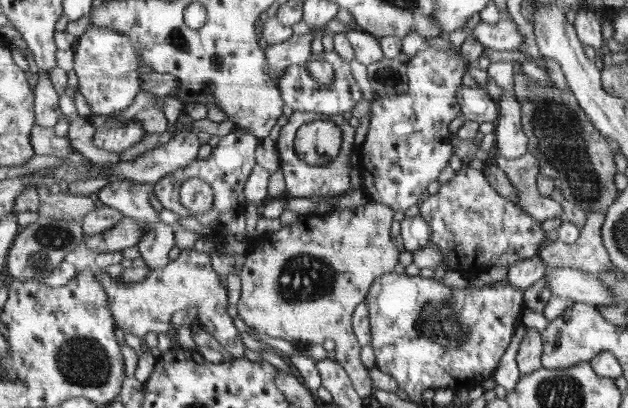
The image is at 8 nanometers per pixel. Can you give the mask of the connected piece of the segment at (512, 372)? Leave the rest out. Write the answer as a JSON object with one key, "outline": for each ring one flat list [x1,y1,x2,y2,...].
{"outline":[[521,320,515,331,510,347,507,348,506,355,502,357,502,364,499,365,498,370,495,371,493,376,494,380,503,386,503,388,506,388,508,392,515,390,515,386,517,386,517,382,519,382,522,376,518,366,518,353,519,346,521,346,521,342,523,342,523,338,525,338,525,330,527,330,527,327,525,326,525,322]]}

